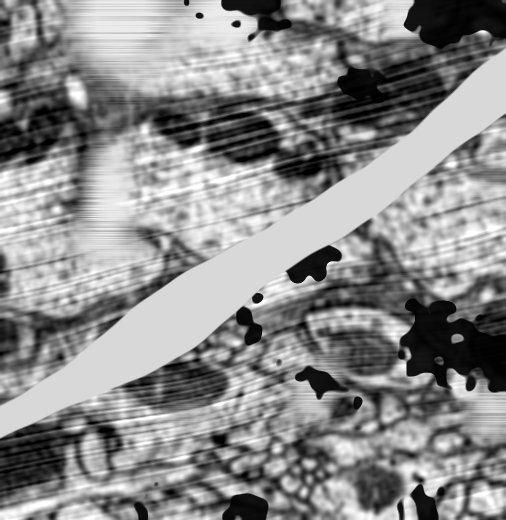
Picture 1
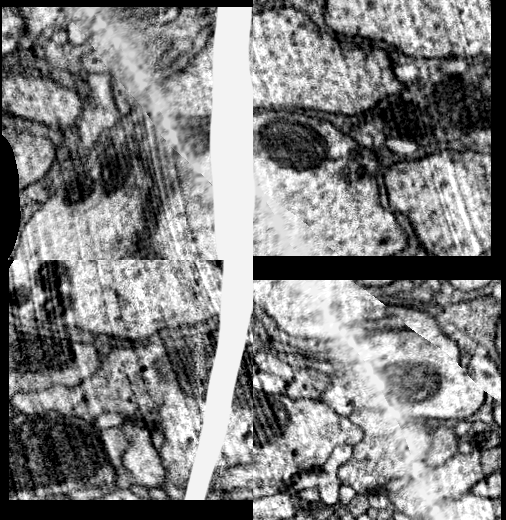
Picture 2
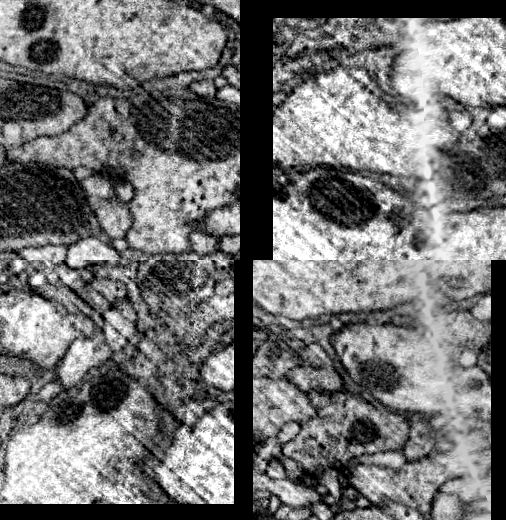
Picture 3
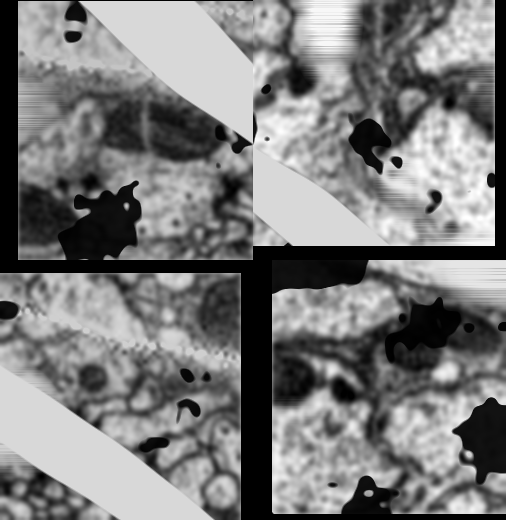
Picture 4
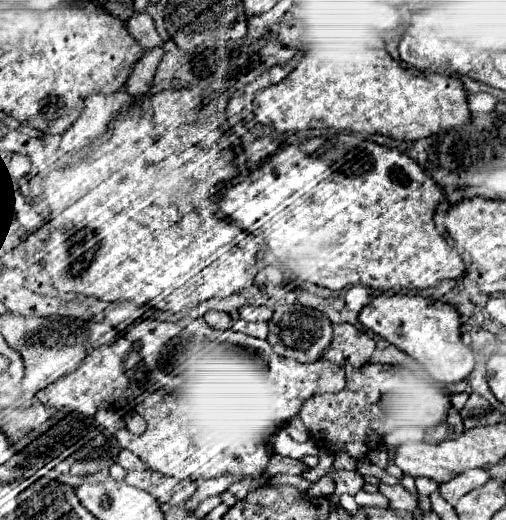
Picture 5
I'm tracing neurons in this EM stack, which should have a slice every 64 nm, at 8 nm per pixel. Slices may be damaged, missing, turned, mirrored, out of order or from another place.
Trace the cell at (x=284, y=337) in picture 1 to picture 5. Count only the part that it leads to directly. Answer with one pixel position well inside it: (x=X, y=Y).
(x=350, y=348)

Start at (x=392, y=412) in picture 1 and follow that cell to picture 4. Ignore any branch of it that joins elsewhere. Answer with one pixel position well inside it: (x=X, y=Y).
(x=149, y=395)

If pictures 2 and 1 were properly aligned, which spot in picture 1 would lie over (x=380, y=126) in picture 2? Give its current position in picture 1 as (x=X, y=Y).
(x=337, y=115)

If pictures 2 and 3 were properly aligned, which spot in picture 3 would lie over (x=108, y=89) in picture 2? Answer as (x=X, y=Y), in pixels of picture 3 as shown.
(x=103, y=318)

